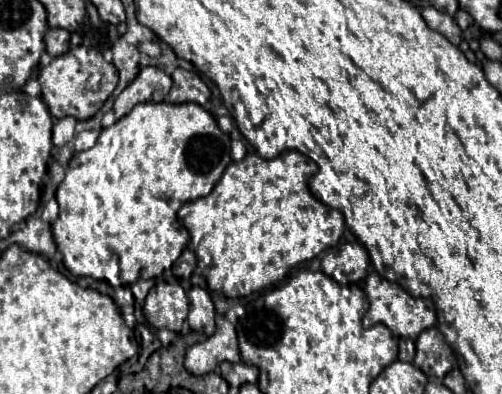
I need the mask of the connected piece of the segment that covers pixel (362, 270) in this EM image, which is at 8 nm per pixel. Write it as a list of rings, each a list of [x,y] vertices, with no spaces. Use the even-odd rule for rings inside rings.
[[[345,242],[329,248],[321,260],[321,270],[341,286],[357,284],[367,276],[369,254],[359,242]]]

